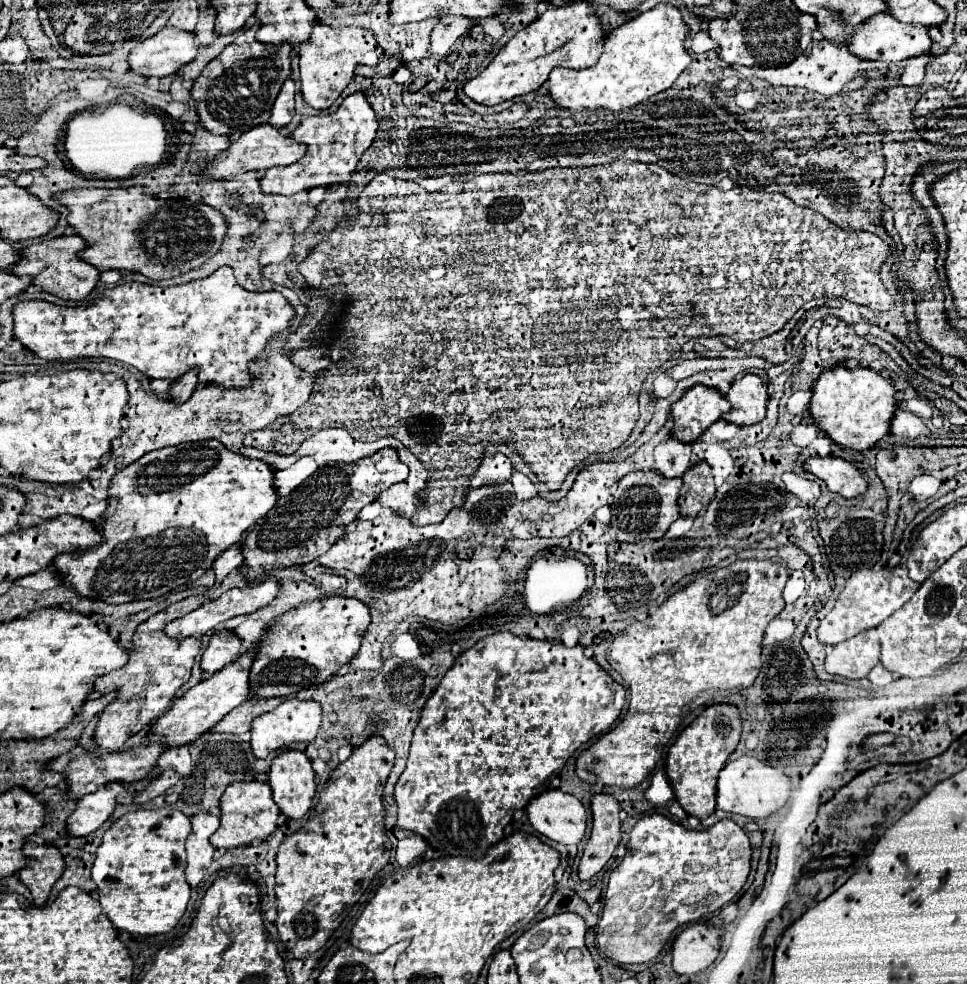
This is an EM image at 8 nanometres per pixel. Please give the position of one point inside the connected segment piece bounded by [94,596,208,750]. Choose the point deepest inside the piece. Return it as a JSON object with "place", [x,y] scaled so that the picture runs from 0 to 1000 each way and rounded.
{"place":[162,677]}

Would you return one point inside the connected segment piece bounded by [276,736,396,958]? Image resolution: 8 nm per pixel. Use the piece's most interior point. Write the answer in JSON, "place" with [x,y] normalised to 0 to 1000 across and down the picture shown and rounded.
{"place":[334,883]}

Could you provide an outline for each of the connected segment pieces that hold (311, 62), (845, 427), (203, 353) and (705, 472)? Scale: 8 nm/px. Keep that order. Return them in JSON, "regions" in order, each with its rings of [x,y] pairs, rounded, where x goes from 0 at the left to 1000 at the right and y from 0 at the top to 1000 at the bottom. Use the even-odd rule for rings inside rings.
{"regions":[[[[325,24],[323,37],[319,45],[310,47],[310,85],[312,85],[312,98],[316,106],[329,112],[339,112],[345,102],[356,93],[356,89],[366,79],[366,69],[370,65],[376,67],[389,67],[389,37],[385,30],[358,26],[358,28],[343,28],[337,24]]],[[[862,372],[850,378],[842,392],[836,417],[842,429],[869,453],[879,457],[898,457],[904,455],[916,441],[920,441],[920,427],[929,415],[925,404],[927,394],[920,386],[912,384],[910,378],[902,374],[885,372],[877,376],[875,372]]],[[[232,270],[228,274],[223,274],[221,278],[217,278],[211,285],[201,285],[188,291],[178,291],[178,293],[165,293],[165,291],[153,291],[153,289],[145,289],[145,287],[128,287],[116,293],[116,299],[103,303],[101,307],[93,309],[93,311],[74,311],[74,313],[64,313],[64,311],[56,311],[52,307],[43,307],[43,305],[35,305],[35,307],[17,307],[12,311],[12,321],[14,321],[14,343],[19,343],[23,348],[25,354],[29,354],[31,358],[35,358],[37,362],[46,364],[46,366],[77,366],[77,364],[118,364],[122,368],[128,368],[132,372],[139,372],[141,376],[145,376],[147,380],[151,380],[153,384],[172,384],[172,386],[182,386],[186,384],[190,378],[194,378],[196,374],[205,374],[205,386],[213,388],[213,390],[225,390],[232,394],[250,394],[256,392],[256,388],[261,388],[261,382],[256,380],[256,370],[263,362],[267,362],[279,343],[292,339],[294,335],[298,335],[300,325],[304,323],[304,313],[296,307],[296,303],[287,297],[256,297],[250,291],[244,289],[240,272]],[[105,325],[105,337],[101,337],[101,329]]],[[[730,470],[718,472],[707,484],[707,494],[703,498],[703,524],[722,524],[722,520],[732,514],[738,506],[738,488],[734,474]]]]}

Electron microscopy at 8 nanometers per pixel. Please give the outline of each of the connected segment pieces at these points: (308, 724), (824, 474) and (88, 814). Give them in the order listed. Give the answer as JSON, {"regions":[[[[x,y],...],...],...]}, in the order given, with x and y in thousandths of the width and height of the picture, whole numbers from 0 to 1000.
{"regions":[[[[298,709],[294,711],[290,717],[285,717],[283,722],[267,728],[261,732],[261,740],[259,740],[259,758],[265,770],[275,770],[279,764],[294,760],[302,754],[323,754],[327,750],[327,744],[331,740],[331,732],[333,732],[333,722],[331,715],[319,711],[308,711],[308,709]]],[[[842,463],[831,470],[831,478],[852,488],[858,500],[865,500],[873,506],[885,506],[896,500],[896,488],[891,480],[871,465]]],[[[116,795],[83,811],[79,823],[68,833],[68,846],[72,850],[89,850],[101,843],[114,831],[120,819],[120,809],[126,805],[126,801],[126,797]]]]}

